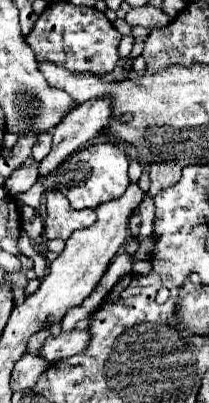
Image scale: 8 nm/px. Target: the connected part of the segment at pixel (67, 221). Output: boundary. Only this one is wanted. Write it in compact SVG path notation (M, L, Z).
M51 190L47 192L47 218L45 218L45 236L47 238L59 238L67 240L69 234L75 230L81 230L85 226L91 226L95 222L95 210L75 210L67 202L65 194Z

